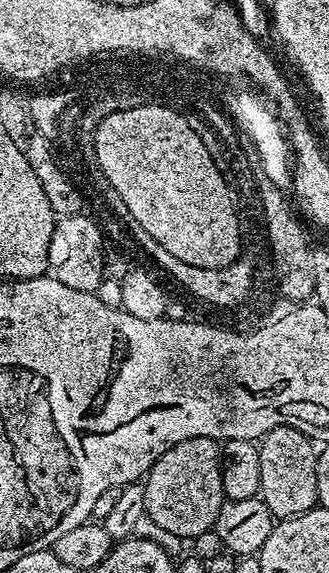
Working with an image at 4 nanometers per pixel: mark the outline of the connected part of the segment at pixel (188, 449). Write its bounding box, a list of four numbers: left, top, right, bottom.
[144,437,224,539]

